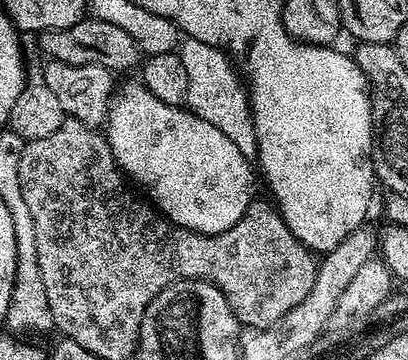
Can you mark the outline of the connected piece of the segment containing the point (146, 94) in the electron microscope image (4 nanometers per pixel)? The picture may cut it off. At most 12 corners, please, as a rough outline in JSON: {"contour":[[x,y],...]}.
{"contour":[[141,81],[104,137],[185,230],[219,234],[254,194],[251,159]]}

